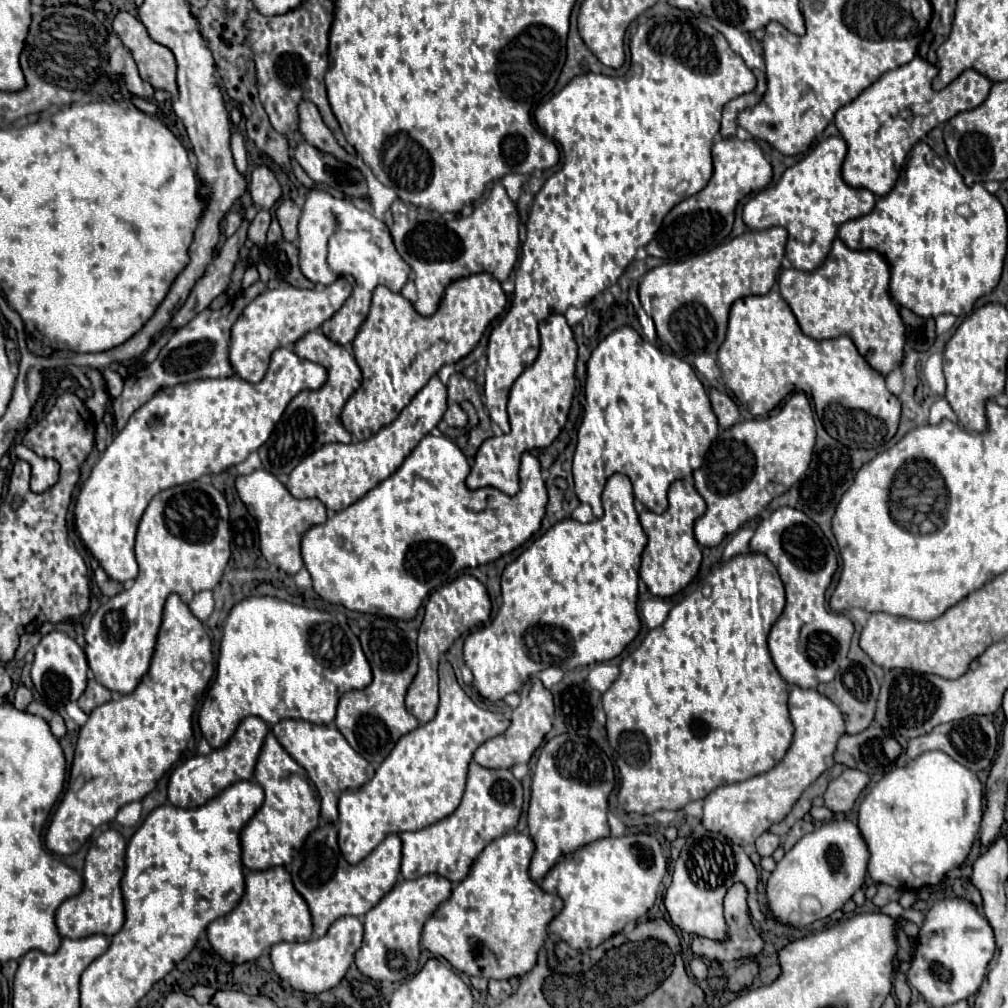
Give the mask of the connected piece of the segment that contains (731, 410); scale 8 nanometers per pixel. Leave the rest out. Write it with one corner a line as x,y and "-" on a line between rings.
715,387
709,389
709,397
711,397
711,403
713,403
713,411
719,419
719,425
723,429
735,425
739,421
739,411
737,411
737,405
733,403
733,399
727,395
727,393
721,393
717,391

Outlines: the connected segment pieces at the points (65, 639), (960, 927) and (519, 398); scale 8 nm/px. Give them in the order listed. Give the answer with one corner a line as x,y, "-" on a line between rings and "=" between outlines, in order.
61,631
47,633
35,647
31,679
33,679
37,693
43,697
43,701
51,709
61,707
67,701
77,701
81,697
81,693
85,691
85,685
87,685
87,671
89,671
89,667
87,667
83,649
75,643
75,639
71,639
69,635
65,635
=
963,897
935,901
927,911
917,933
917,947
907,973
909,985
933,1007
953,1005
977,993
987,965
995,953
995,937
989,921
979,913
977,905
=
559,313
549,315
539,323
541,351
533,365
529,365
513,383
507,403
511,433
501,437
489,437
481,443
471,473
467,477
469,489
495,487
507,495
519,491
519,459
525,451
549,447
559,435
561,427
567,421
567,413
573,401
575,389
575,361
577,361
577,343
573,331
567,325
565,317

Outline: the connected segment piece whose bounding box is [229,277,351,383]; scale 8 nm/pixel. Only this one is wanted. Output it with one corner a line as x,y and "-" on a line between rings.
339,277
335,283
327,285
323,291
307,291
297,287
279,287
267,289
259,297
255,297
239,315
239,319
231,327
231,341
229,341
229,363
233,371
249,381
259,383
265,377
269,367
269,357
277,347
293,347
307,331
319,329
323,321
327,321
335,311
351,295
351,285
347,279

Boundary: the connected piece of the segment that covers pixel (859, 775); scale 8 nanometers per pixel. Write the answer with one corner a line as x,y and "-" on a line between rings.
845,769
837,779
833,779
823,795
825,799
825,807
831,809
833,813
847,813
859,793
867,787
869,783
869,775
859,771
859,769

